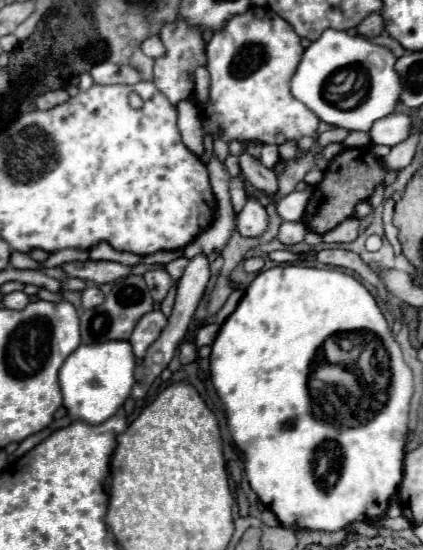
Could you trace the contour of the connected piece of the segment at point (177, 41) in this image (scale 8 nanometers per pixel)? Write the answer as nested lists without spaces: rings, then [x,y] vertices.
[[[184,20],[168,22],[160,30],[160,40],[166,48],[166,54],[156,58],[154,64],[154,84],[158,90],[172,102],[178,104],[180,100],[186,100],[194,92],[194,70],[198,66],[206,66],[206,44],[202,38],[202,32],[198,26],[190,26]]]

